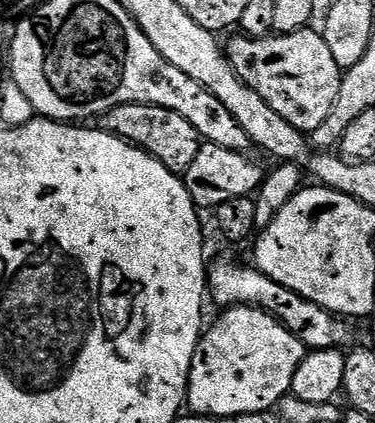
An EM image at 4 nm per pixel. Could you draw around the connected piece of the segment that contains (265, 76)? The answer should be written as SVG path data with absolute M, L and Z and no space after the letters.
M305 27L279 35L239 36L226 45L226 58L232 69L286 123L305 135L312 134L330 115L342 78L341 67L334 61L323 32Z

